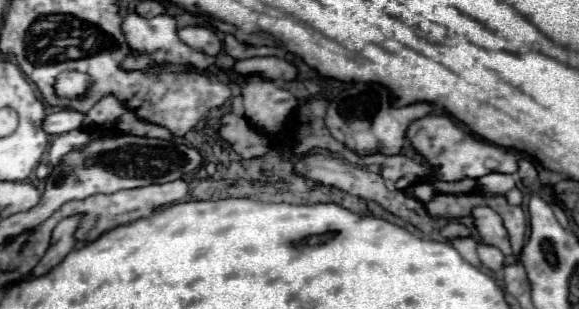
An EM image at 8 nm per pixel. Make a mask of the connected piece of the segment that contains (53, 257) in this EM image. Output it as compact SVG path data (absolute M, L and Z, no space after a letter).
M73 216L71 220L61 220L51 234L51 244L45 252L45 256L37 262L37 266L31 270L31 276L43 276L47 274L55 264L59 264L67 252L75 246L75 228L79 226L79 216Z

